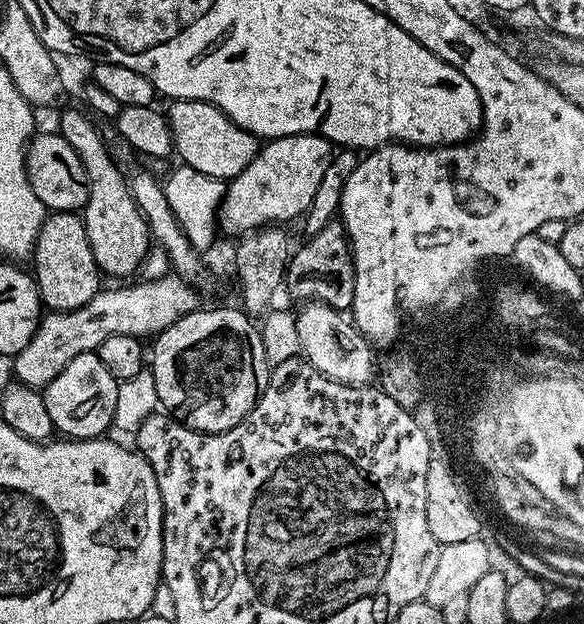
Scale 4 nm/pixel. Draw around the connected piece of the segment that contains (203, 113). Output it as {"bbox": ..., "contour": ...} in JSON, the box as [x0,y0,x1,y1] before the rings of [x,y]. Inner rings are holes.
{"bbox":[165,100,261,182],"contour":[[[171,100],[169,106],[171,109],[166,109],[165,115],[167,125],[171,128],[174,155],[179,155],[179,160],[193,170],[212,176],[213,179],[230,182],[237,174],[241,174],[241,170],[245,170],[245,166],[249,166],[249,162],[253,162],[253,158],[259,153],[261,144],[253,133],[234,124],[217,106],[204,100]]]}

